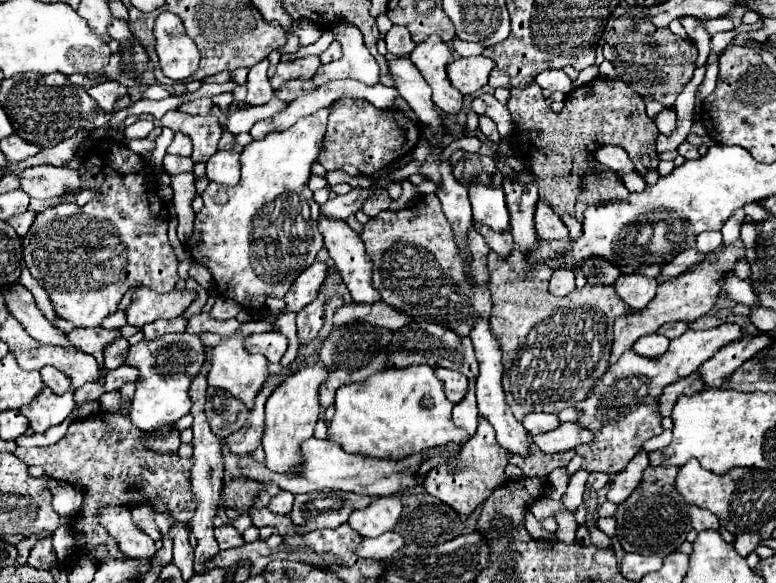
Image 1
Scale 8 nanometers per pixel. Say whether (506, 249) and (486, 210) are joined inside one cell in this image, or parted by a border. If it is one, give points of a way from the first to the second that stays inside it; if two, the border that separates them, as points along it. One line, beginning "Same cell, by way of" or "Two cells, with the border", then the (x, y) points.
Two cells, with the border (474, 222), (481, 223), (484, 224), (486, 227), (495, 229), (495, 232), (510, 231)

